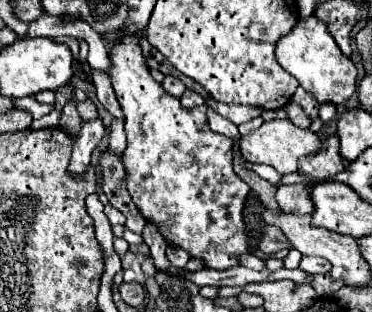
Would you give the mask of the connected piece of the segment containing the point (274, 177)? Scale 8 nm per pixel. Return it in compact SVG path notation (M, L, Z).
M247 162L247 168L251 168L253 172L257 172L261 178L265 178L267 182L271 182L273 186L279 186L279 182L281 182L281 176L271 166L259 166L259 164L249 164Z

